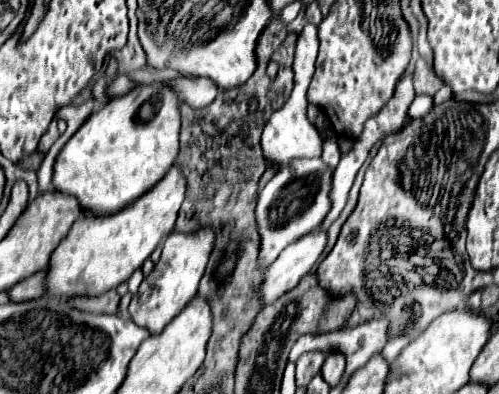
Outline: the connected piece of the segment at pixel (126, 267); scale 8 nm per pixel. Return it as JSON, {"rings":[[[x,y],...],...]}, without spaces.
{"rings":[[[174,164],[154,188],[150,188],[136,202],[128,204],[124,210],[110,216],[94,216],[86,212],[74,222],[68,236],[58,244],[50,258],[46,276],[48,292],[62,300],[70,296],[98,296],[126,282],[132,272],[138,270],[156,250],[160,240],[174,230],[186,186],[182,168]]]}

